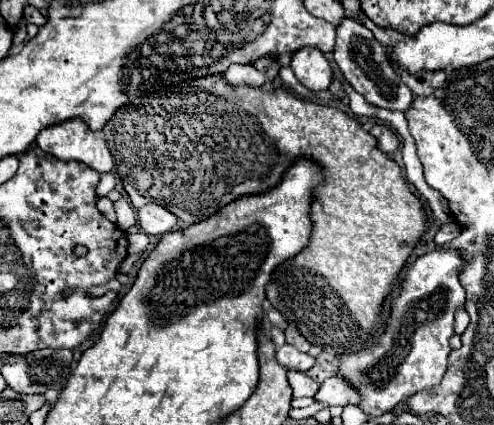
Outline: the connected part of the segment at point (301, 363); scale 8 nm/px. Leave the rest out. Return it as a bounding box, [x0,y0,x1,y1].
[276,345,314,373]

